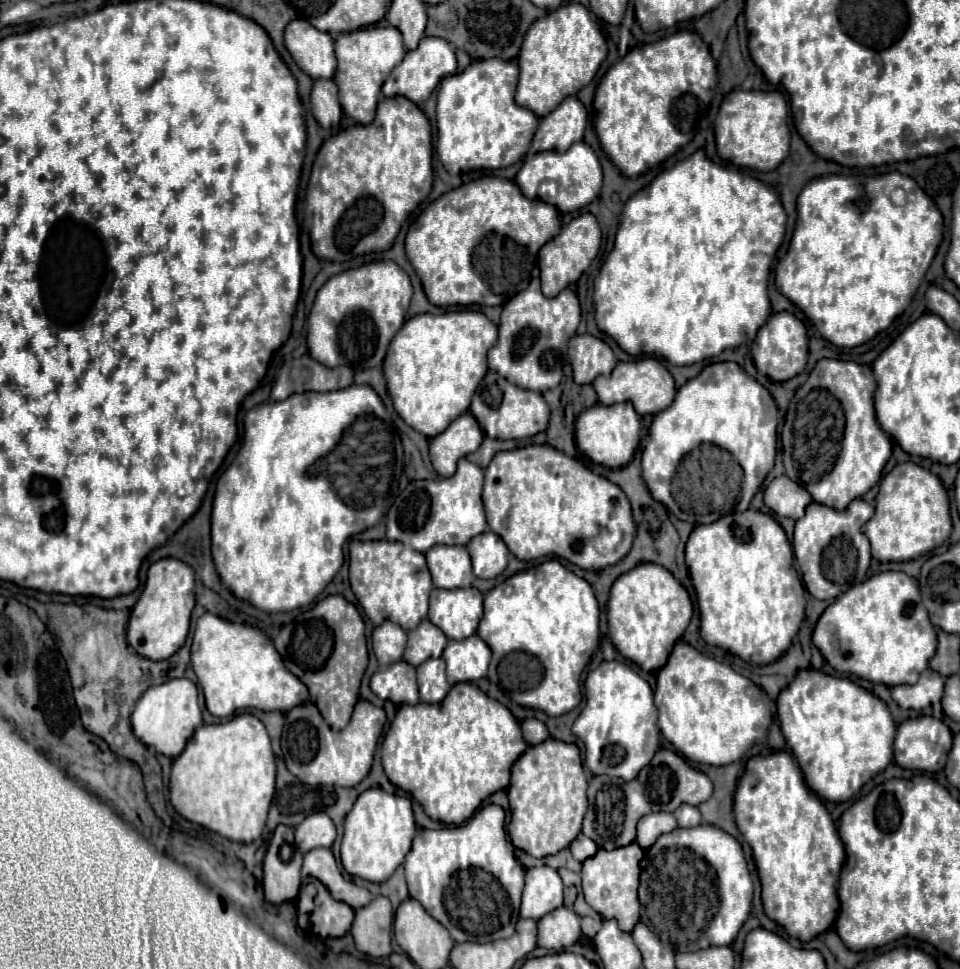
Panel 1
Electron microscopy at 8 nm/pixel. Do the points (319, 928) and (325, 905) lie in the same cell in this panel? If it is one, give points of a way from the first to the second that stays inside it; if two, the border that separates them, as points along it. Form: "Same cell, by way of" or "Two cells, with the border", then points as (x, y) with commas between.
Same cell, by way of (324, 927)

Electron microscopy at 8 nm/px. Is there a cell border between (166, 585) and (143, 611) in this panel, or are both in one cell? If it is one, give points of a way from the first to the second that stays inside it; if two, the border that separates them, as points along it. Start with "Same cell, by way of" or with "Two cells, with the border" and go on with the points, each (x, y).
Same cell, by way of (155, 603)

